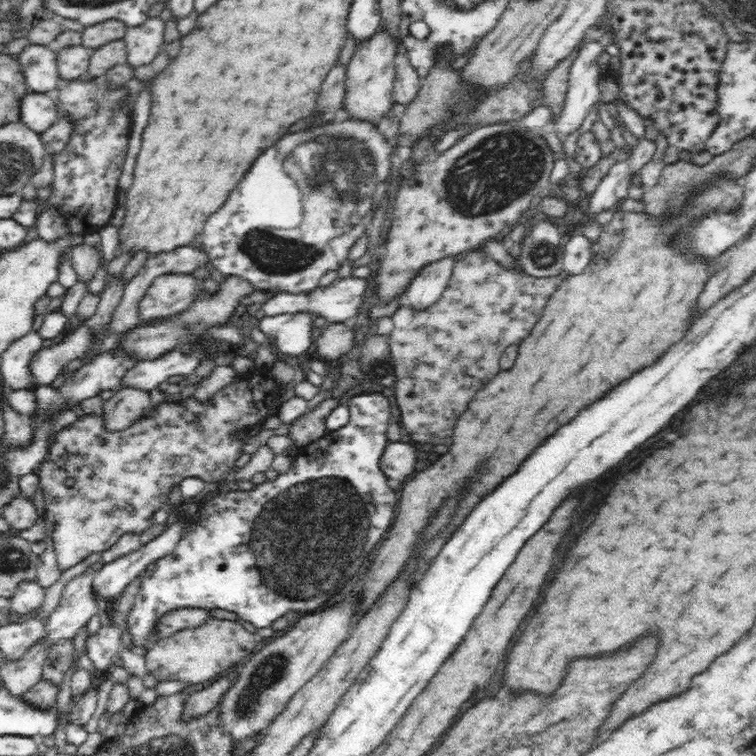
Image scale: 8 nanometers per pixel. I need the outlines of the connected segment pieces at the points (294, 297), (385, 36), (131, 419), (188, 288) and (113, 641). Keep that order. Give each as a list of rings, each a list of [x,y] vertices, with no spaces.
[[[340,277],[336,278],[332,284],[324,287],[314,287],[310,292],[300,292],[300,294],[290,292],[278,293],[264,302],[261,308],[264,310],[265,316],[310,313],[314,316],[321,316],[330,323],[340,323],[348,317],[353,317],[359,311],[362,302],[364,302],[366,286],[368,286],[368,282],[364,278]]]
[[[382,30],[357,47],[352,62],[346,66],[342,108],[346,111],[346,119],[364,121],[377,128],[382,120],[391,114],[394,105],[392,94],[395,84],[394,56],[397,54],[397,38],[394,38],[389,30]]]
[[[118,389],[102,406],[105,428],[121,430],[130,428],[148,410],[153,408],[152,395],[142,389]]]
[[[190,273],[159,276],[138,302],[138,316],[143,322],[165,318],[186,310],[202,292],[201,280]]]
[[[118,624],[102,627],[98,634],[89,636],[84,654],[92,661],[99,674],[106,673],[117,663],[118,652],[123,646]]]

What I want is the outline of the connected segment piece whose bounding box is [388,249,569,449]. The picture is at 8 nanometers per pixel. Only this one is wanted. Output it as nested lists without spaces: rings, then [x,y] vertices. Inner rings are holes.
[[[474,250],[466,252],[464,255],[456,258],[452,272],[443,292],[442,296],[427,309],[418,311],[417,309],[411,309],[406,307],[405,304],[400,305],[392,316],[394,322],[394,328],[389,337],[389,348],[394,360],[394,375],[395,375],[395,396],[397,400],[398,408],[401,412],[401,418],[399,424],[403,428],[404,432],[407,432],[410,440],[415,444],[430,444],[436,449],[440,447],[447,447],[452,443],[453,430],[458,420],[458,417],[467,409],[468,403],[474,398],[474,395],[484,388],[486,383],[489,383],[502,368],[499,366],[499,360],[502,353],[508,346],[518,345],[521,343],[532,331],[534,325],[538,322],[542,310],[545,308],[545,304],[549,302],[549,298],[554,294],[554,291],[563,280],[569,274],[563,270],[557,275],[551,277],[533,277],[526,274],[518,266],[502,266],[499,262],[496,262],[486,251]]]

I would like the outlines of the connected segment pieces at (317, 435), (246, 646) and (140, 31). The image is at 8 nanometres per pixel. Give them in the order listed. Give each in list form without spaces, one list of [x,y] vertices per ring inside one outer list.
[[[328,396],[317,406],[288,423],[286,435],[292,444],[301,450],[326,435],[328,432],[324,425],[324,418],[339,405],[338,401],[338,399],[330,399]]]
[[[210,617],[200,626],[163,637],[150,650],[144,651],[146,668],[159,682],[184,680],[188,685],[200,684],[204,680],[219,678],[230,666],[235,666],[242,658],[248,658],[257,644],[258,636],[244,629],[237,621]]]
[[[148,17],[142,26],[128,27],[124,36],[127,47],[127,62],[133,67],[150,64],[162,53],[165,25],[160,17]]]

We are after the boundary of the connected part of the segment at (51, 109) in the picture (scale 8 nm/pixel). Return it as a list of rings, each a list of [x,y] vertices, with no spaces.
[[[29,91],[22,97],[20,120],[34,132],[44,132],[60,118],[60,110],[48,94]]]

